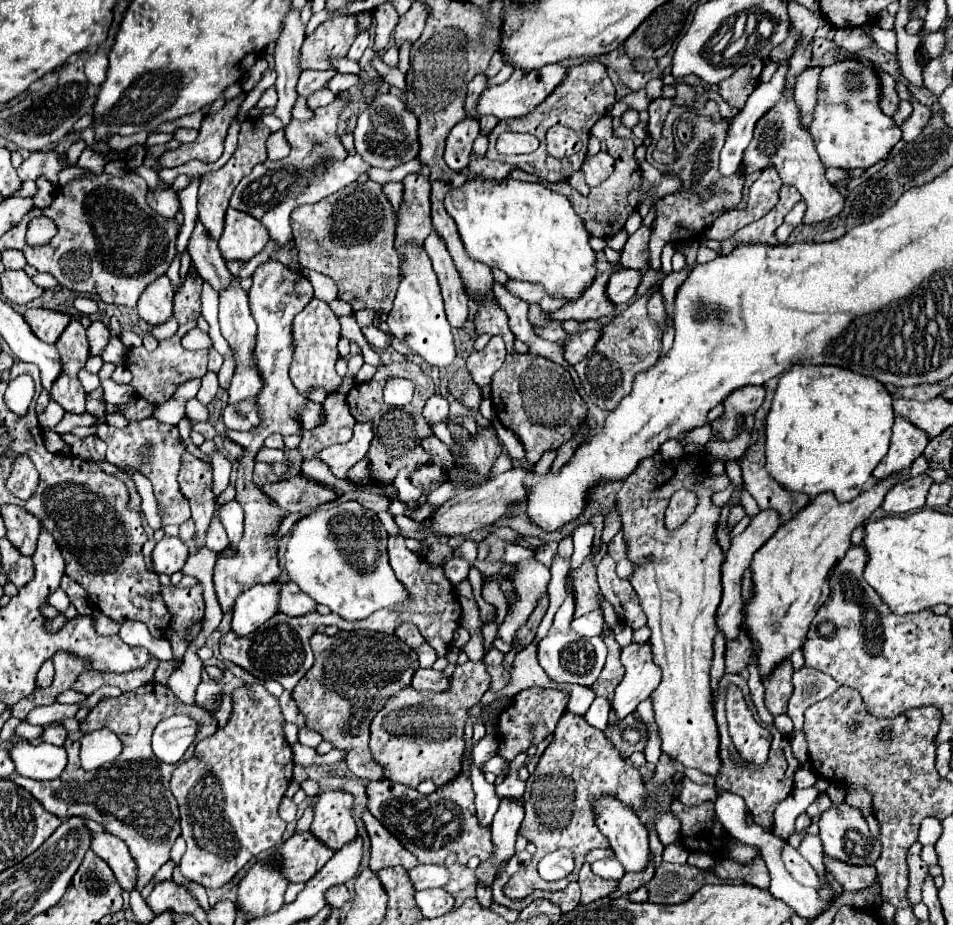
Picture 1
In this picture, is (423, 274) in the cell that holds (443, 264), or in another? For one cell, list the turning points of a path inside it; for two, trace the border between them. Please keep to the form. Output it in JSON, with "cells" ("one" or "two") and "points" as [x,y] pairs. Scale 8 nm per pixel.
{"cells":"two","points":[[423,246],[426,254],[430,257],[432,268],[437,276],[445,304],[446,316],[452,327]]}

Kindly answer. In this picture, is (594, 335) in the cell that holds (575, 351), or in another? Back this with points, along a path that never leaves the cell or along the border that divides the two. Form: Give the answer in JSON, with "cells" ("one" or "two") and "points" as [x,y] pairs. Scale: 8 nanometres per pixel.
{"cells":"one","points":[[587,347]]}

